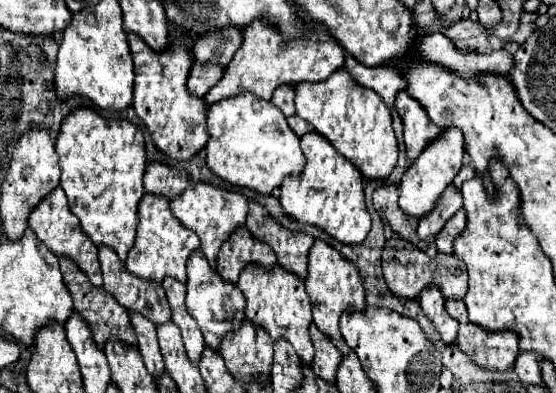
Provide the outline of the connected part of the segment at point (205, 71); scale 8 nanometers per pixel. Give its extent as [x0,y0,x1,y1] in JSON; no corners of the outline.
[187,61,225,97]

